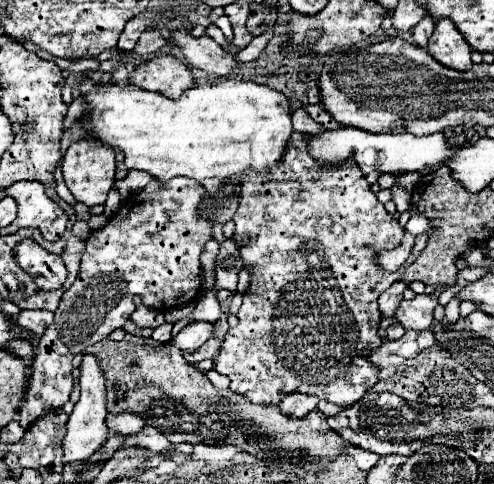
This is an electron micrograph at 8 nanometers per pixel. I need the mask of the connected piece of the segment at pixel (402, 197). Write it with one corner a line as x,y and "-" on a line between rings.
394,174
394,178
396,178
396,182
394,182
394,186
392,186
392,200
394,200
398,212
402,214
402,212
406,212
406,210
410,208
410,192
400,186
400,182
398,182
400,174

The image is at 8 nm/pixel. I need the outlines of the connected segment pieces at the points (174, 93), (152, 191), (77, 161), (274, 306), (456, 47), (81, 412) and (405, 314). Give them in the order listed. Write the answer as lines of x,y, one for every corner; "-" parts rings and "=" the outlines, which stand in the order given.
156,54
152,60
136,66
130,82
140,84
144,90
164,92
168,98
180,98
194,86
194,76
180,58
172,54
=
177,177
167,183
158,185
158,181
150,180
150,184
140,190
134,198
126,200
124,206
110,218
110,222
94,230
86,240
86,252
82,256
80,272
70,290
64,292
60,306
54,314
54,322
42,334
36,356
32,364
32,376
28,382
28,390
24,396
24,406
20,408
20,424
24,430
42,414
58,410
72,392
72,358
82,354
84,348
108,338
108,334
116,328
122,328
130,314
136,310
136,296
140,304
154,310
172,310
182,304
196,302
202,294
202,264
200,256
204,252
206,242
212,238
214,222
210,218
200,218
200,204
208,200
208,192
204,186
194,179
=
82,138
70,144
70,148
66,150
62,158
62,172
68,190
74,194
78,202
84,202
86,206
104,204
106,194
114,182
114,150
104,148
104,144
96,144
96,140
=
300,132
292,134
292,140
290,140
290,146
288,146
288,152
286,152
284,160
276,168
272,168
272,172
266,172
266,176
260,182
258,182
258,174
256,172
246,172
244,174
240,206
238,206
236,216
232,220
236,224
234,240
240,246
240,254
242,254
244,266
250,270
252,280
250,280
250,288
244,294
242,306
238,310
240,324
226,332
226,338
224,338
224,344
220,348
220,354
216,358
214,368
220,374
230,378
230,390
232,392
242,394
250,402
256,402
256,404
270,404
270,402
278,404
282,400
282,396
286,396
290,392
302,392
302,394
316,394
316,396
320,396
320,398
324,398
328,402
344,406
344,408
352,406
356,400
360,400
378,382
378,370
366,362
368,348
374,348
376,344
382,342
378,338
378,334
376,334
378,322
382,320
376,300
378,300
378,296
386,288
390,288
402,276
402,270
400,272
386,272
376,262
376,254
382,252
382,250
392,250
392,248
400,246
404,230
398,226
396,218
386,212
384,204
370,190
370,184
366,182
362,170
358,168
358,164
352,158
348,158
340,166
328,166
328,168
326,166
318,166
318,162
312,160
310,150
308,150
308,134
300,134
=
438,20
434,26
434,32
428,40
426,50
444,66
454,68
454,70
468,70
472,66
470,54
472,48
470,44
464,40
464,36
460,36
460,32
456,30
456,26
452,24
452,20
=
84,354
80,364
80,400
76,402
68,424
66,424
66,436
64,436
64,464
86,460
92,456
108,438
108,426
106,426
106,390
104,390
104,372
100,368
100,360
94,354
=
418,294
412,300
402,300
396,310
396,320
402,322
406,330
426,330
432,324
432,312
438,306
436,296

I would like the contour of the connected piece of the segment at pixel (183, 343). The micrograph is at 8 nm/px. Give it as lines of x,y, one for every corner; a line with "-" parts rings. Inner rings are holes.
190,322
176,336
172,336
170,344
180,352
196,352
212,336
212,332
214,326
210,322

